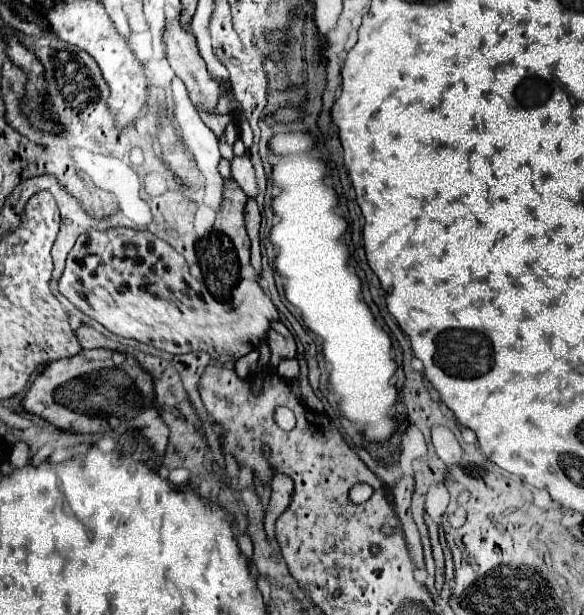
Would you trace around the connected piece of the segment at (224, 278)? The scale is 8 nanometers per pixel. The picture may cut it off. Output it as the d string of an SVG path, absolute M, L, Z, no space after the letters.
M214 232L196 244L198 262L208 290L218 300L230 300L232 290L240 284L240 262L226 234Z

